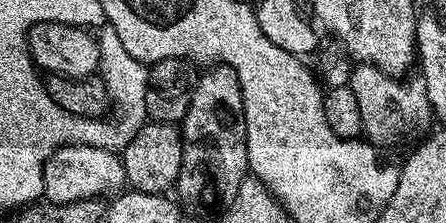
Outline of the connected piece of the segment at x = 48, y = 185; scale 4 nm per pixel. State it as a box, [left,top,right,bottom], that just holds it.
[42,146,126,206]

